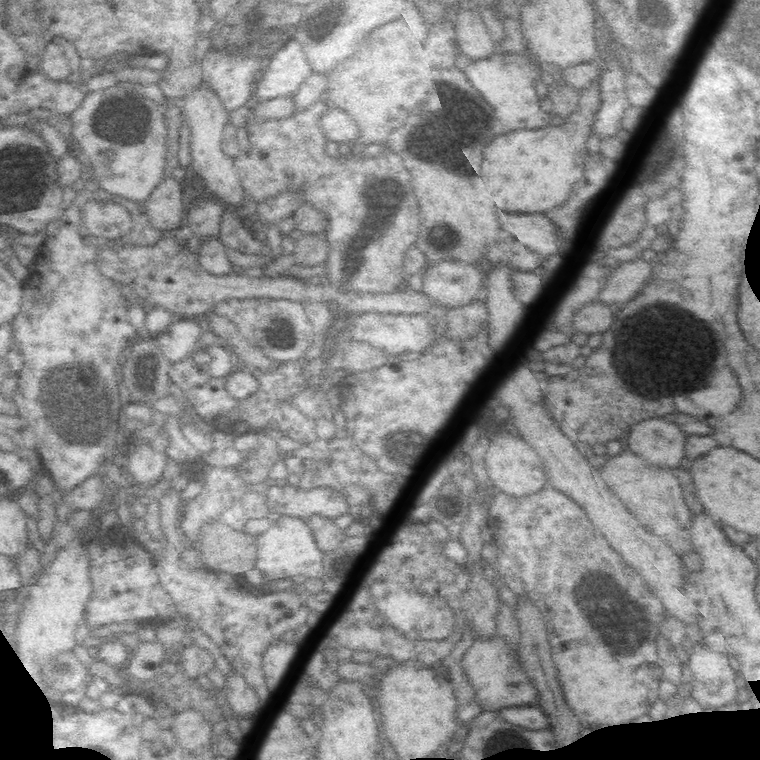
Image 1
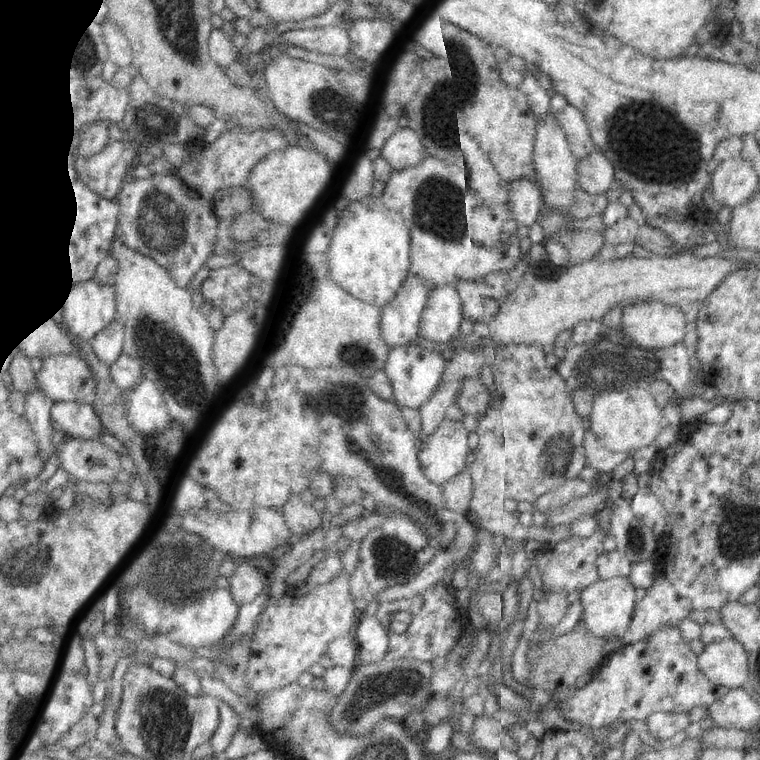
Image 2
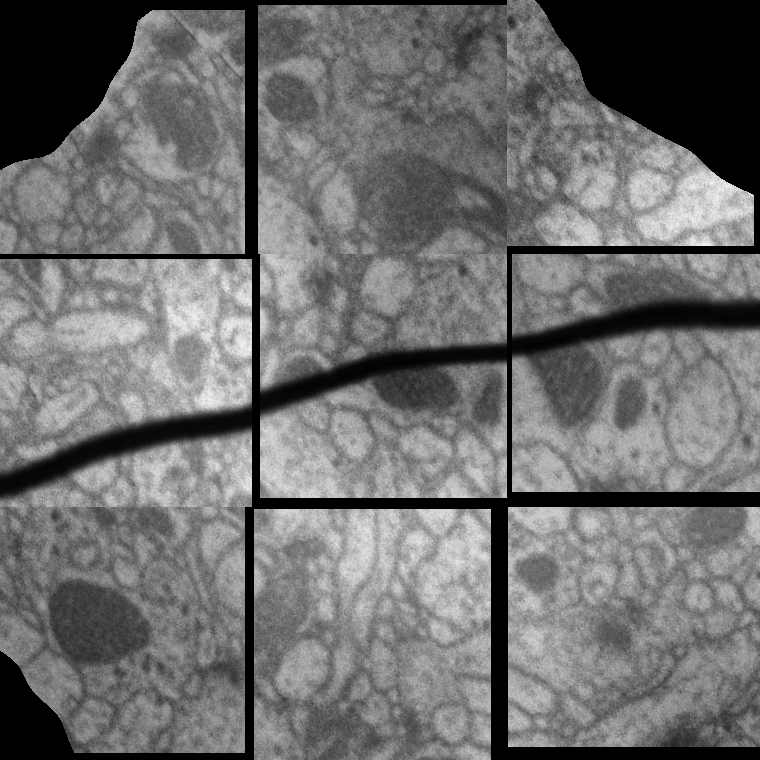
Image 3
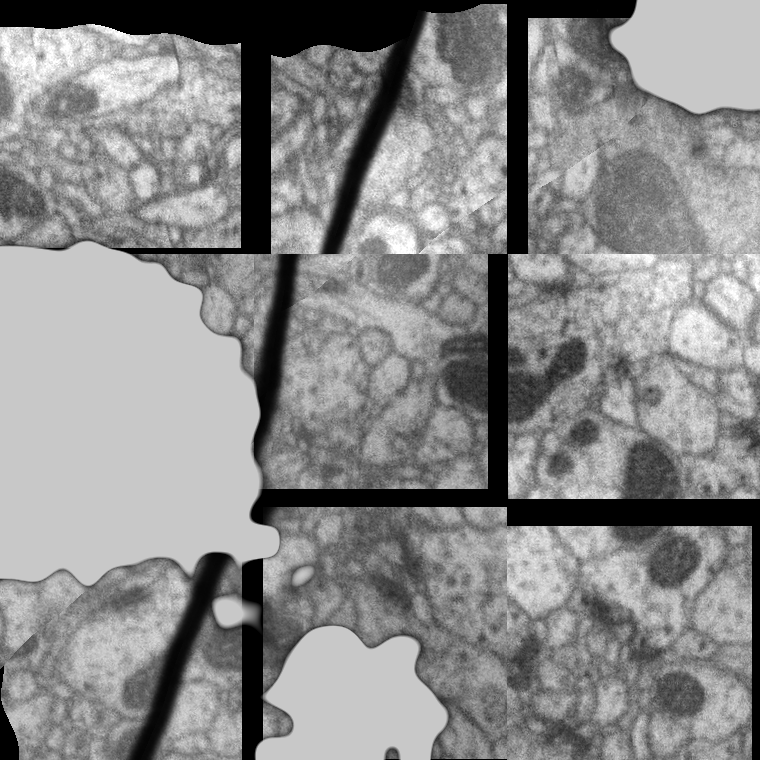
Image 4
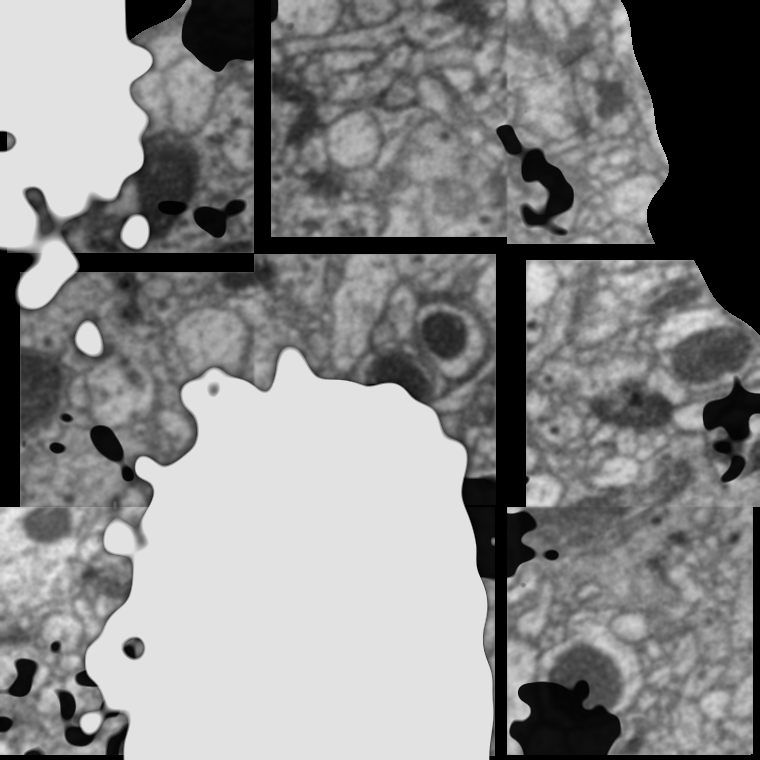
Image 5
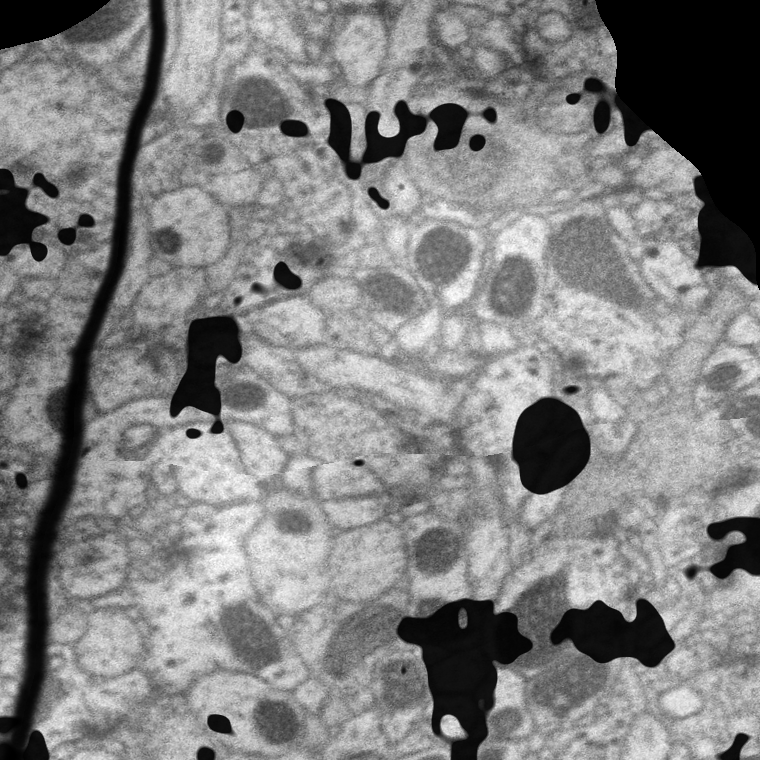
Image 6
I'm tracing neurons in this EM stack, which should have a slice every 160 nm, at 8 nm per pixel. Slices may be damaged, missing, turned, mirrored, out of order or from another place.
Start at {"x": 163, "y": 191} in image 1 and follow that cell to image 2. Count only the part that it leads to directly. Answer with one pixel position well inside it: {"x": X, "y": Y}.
{"x": 246, "y": 585}

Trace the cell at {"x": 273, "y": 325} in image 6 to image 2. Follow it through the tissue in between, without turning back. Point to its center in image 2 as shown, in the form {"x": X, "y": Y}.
{"x": 444, "y": 457}

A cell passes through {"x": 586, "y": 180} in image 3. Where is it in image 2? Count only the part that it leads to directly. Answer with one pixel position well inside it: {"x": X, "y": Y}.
{"x": 80, "y": 421}

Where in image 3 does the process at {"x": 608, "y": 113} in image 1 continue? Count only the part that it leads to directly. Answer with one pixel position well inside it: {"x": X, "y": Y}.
{"x": 588, "y": 523}

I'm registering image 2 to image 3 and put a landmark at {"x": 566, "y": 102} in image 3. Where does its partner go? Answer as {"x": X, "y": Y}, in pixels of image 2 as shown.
{"x": 49, "y": 498}

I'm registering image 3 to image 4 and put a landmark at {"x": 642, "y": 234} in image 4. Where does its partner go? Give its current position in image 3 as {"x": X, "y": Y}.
{"x": 414, "y": 217}

